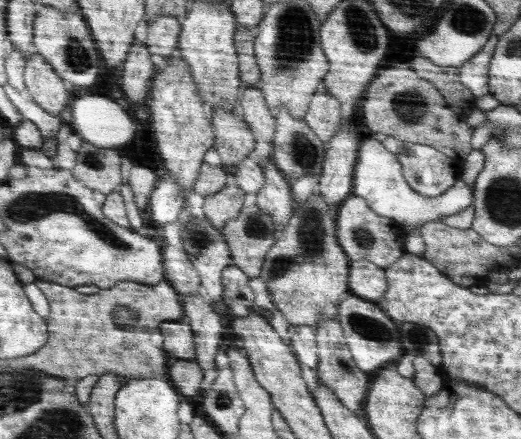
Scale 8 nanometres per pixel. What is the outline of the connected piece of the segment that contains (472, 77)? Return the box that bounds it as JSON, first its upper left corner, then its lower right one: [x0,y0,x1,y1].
[460,33,499,99]

